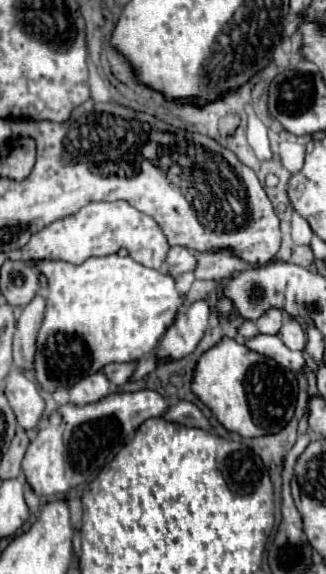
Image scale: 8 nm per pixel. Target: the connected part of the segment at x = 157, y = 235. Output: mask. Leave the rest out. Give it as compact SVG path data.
M89 202L77 214L55 220L41 232L33 234L27 246L21 248L21 258L29 264L39 260L65 260L71 264L83 264L91 256L109 256L119 248L127 248L131 258L135 258L139 264L161 270L171 246L161 226L151 216L133 208L129 202Z

